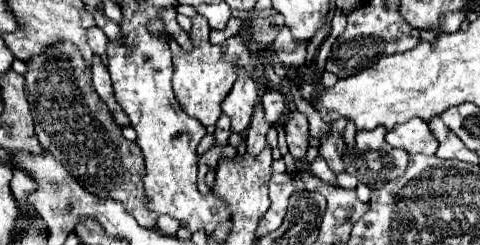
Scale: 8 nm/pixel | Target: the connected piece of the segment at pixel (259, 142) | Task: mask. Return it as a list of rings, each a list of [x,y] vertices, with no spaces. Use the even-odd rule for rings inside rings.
[[[257,104],[255,112],[253,112],[251,126],[247,130],[247,150],[251,154],[259,154],[265,148],[265,136],[267,136],[269,128],[271,128],[271,122],[265,120],[263,104]]]

